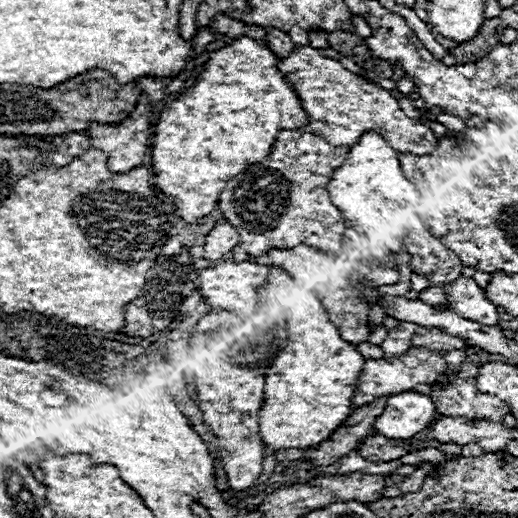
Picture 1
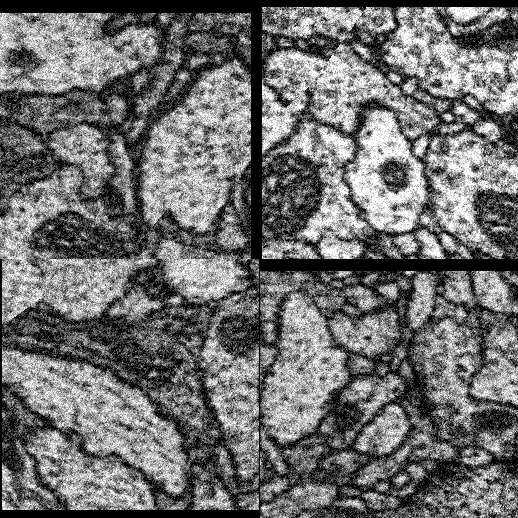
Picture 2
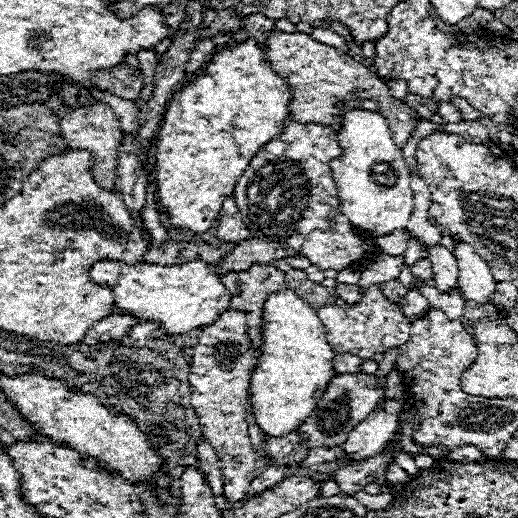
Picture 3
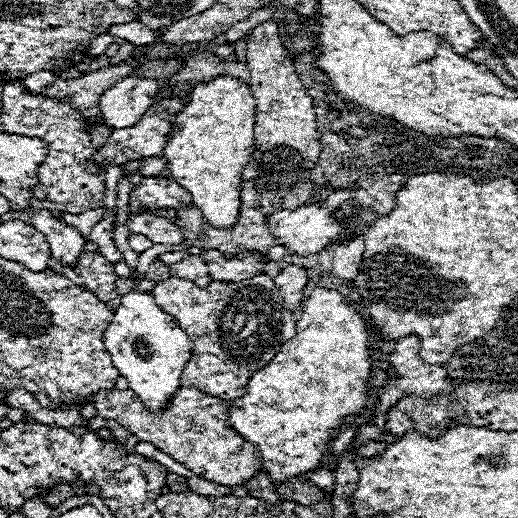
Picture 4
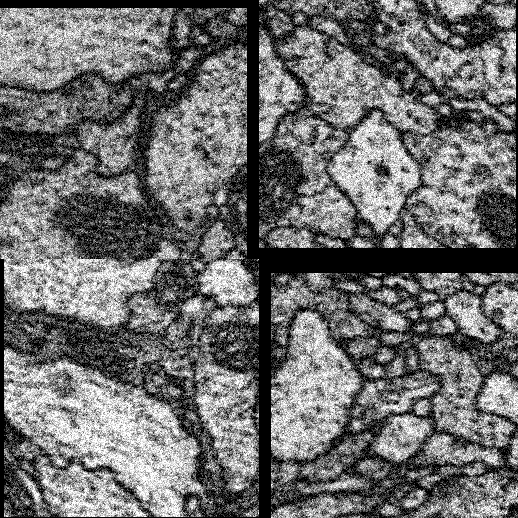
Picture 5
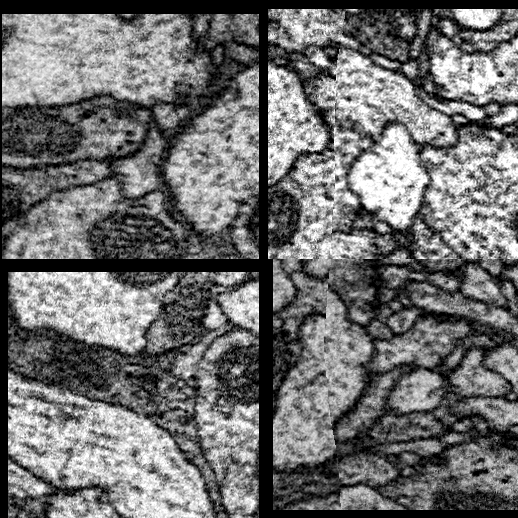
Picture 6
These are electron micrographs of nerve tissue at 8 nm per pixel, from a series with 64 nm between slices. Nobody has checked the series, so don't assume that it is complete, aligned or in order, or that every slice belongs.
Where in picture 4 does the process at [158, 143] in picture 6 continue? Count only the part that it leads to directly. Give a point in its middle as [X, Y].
[411, 375]

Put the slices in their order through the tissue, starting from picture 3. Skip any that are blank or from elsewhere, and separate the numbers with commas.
3, 2, 4, 5, 1, 6

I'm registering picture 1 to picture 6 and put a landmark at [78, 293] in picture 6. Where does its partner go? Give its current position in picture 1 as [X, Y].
[63, 269]

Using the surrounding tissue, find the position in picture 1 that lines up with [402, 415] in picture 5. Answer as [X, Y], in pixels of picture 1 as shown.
[399, 397]

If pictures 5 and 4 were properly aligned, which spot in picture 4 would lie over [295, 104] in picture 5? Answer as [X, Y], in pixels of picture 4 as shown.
[232, 405]

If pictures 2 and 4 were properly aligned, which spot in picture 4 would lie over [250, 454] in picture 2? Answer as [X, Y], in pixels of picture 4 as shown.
[262, 46]

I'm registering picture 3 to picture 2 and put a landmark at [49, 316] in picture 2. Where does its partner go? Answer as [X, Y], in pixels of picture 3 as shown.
[39, 333]

